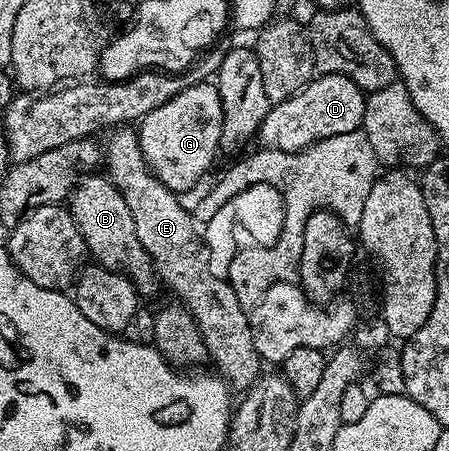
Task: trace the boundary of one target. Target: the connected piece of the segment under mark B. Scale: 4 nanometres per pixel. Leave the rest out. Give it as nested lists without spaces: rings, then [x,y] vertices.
[[[88,173],[82,176],[69,196],[69,210],[83,235],[88,256],[98,266],[123,272],[140,296],[147,297],[161,291],[161,280],[155,274],[155,266],[151,264],[149,253],[145,253],[145,245],[141,245],[137,238],[137,225],[133,225],[129,205],[125,205],[125,197],[106,174]]]

